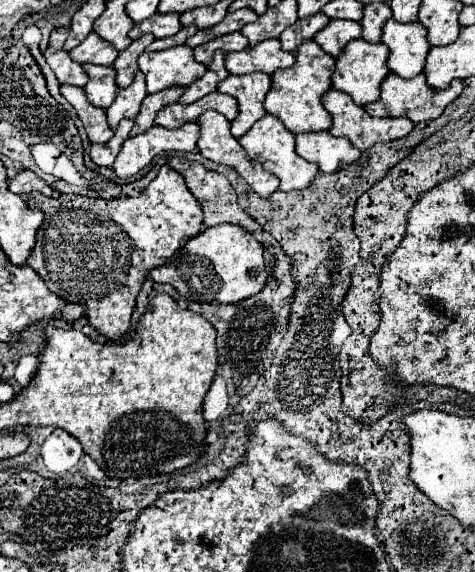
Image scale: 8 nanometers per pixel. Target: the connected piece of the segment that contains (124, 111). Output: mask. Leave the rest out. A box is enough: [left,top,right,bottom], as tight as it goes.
[105,71,147,129]

